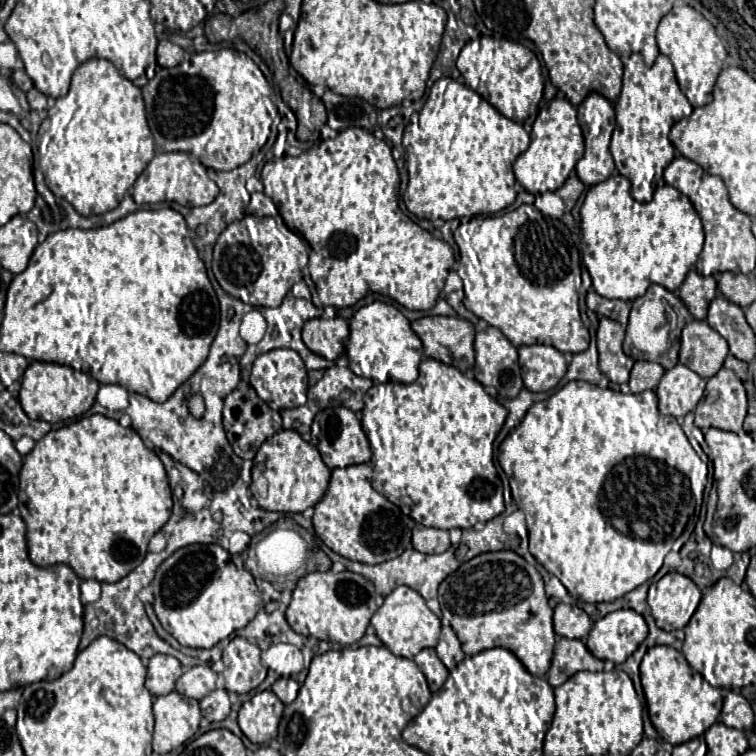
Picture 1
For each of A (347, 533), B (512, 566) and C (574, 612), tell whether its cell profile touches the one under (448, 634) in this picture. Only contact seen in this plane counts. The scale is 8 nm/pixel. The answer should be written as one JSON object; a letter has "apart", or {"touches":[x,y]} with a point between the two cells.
{"A":"apart","B":{"touches":[456,636]},"C":"apart"}

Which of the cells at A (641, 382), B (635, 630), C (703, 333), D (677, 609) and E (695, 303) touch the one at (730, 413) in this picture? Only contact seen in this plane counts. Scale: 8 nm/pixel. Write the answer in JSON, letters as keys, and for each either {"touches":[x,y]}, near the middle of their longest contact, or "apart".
{"A":"apart","B":"apart","C":{"touches":[715,374]},"D":"apart","E":"apart"}

